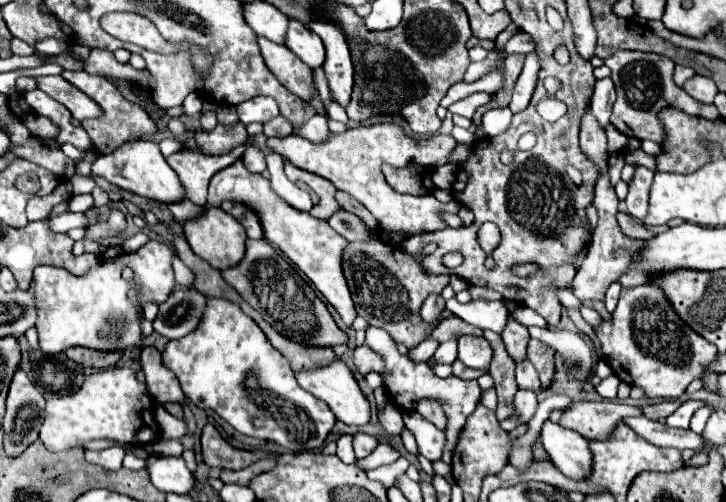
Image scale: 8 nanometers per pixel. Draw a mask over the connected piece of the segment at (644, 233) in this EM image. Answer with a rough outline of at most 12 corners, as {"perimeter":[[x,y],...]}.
{"perimeter":[[618,214],[622,232],[630,238],[650,240],[656,234],[628,214]]}

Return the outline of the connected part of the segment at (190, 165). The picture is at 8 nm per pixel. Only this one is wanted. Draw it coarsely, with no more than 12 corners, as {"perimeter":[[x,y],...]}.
{"perimeter":[[244,146],[212,158],[180,150],[166,160],[186,198],[204,206],[210,176],[242,156]]}

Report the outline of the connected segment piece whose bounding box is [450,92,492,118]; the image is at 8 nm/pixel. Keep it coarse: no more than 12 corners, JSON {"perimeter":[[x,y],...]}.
{"perimeter":[[476,92],[454,102],[450,112],[472,118],[478,106],[488,104],[492,94]]}

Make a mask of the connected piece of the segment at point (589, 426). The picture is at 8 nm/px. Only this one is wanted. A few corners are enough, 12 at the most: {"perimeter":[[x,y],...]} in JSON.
{"perimeter":[[574,402],[560,426],[586,440],[608,440],[622,416],[643,416],[620,402]]}

